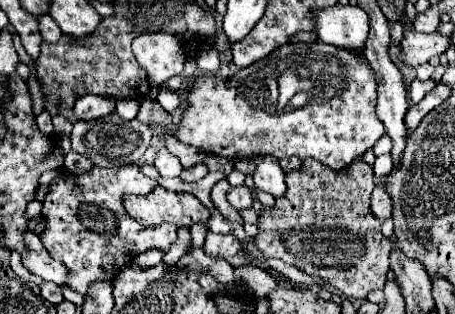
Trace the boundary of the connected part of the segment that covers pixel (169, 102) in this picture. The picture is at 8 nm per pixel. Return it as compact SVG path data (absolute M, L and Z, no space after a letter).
M159 89L159 95L155 99L167 113L173 113L181 107L181 101L183 101L183 95L177 91L177 89Z

